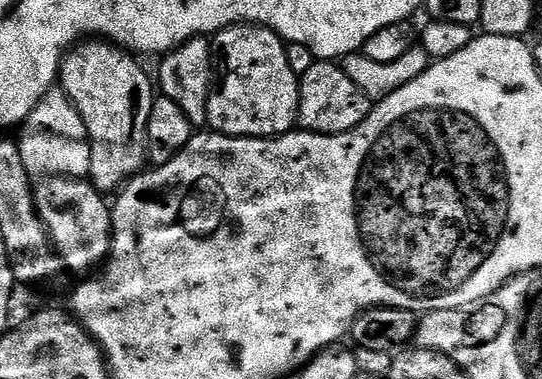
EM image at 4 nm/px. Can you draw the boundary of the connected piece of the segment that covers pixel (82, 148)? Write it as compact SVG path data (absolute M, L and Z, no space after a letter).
M61 89L47 92L46 97L31 112L26 123L22 124L22 131L23 136L18 136L17 139L21 161L32 176L83 179L90 172L91 144L83 118L71 104L71 98Z

